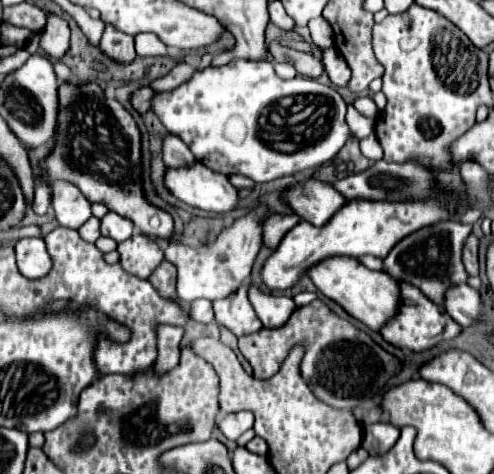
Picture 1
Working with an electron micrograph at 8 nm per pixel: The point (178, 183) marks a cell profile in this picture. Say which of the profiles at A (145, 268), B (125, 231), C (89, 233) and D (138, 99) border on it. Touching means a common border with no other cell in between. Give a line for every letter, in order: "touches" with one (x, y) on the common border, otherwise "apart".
A: apart
B: apart
C: apart
D: apart

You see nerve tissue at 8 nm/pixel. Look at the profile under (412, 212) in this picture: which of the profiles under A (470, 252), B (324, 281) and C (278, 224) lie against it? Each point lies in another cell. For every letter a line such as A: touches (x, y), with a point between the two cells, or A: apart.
A: apart
B: touches (328, 258)
C: touches (287, 232)

